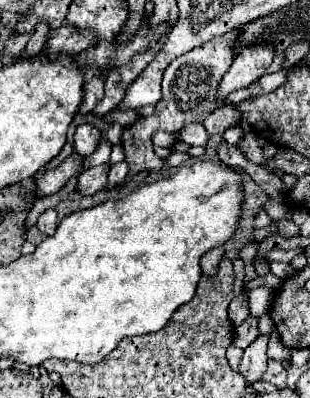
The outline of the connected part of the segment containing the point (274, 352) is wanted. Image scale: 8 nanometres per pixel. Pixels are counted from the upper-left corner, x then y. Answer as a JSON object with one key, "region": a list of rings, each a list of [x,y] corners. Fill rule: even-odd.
{"region":[[[271,332],[271,340],[269,340],[269,358],[275,362],[285,362],[291,360],[291,350],[285,348],[281,344],[281,340],[277,340],[277,332]]]}

